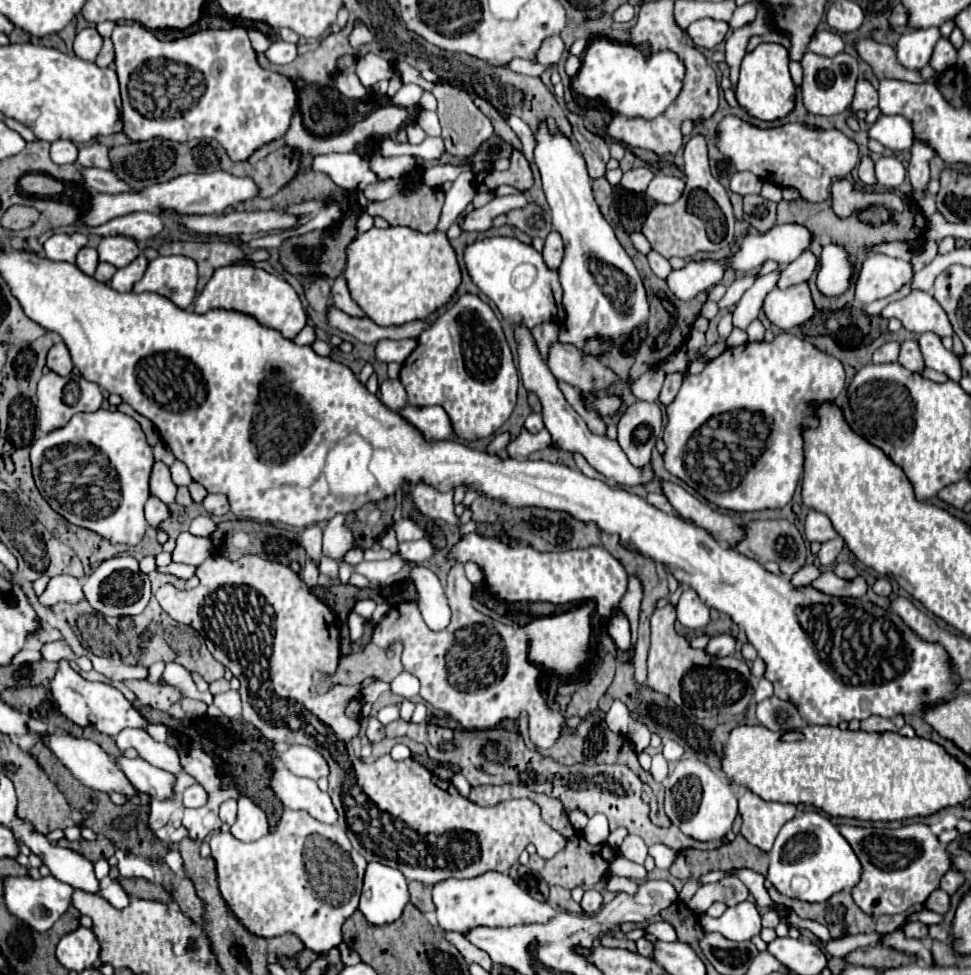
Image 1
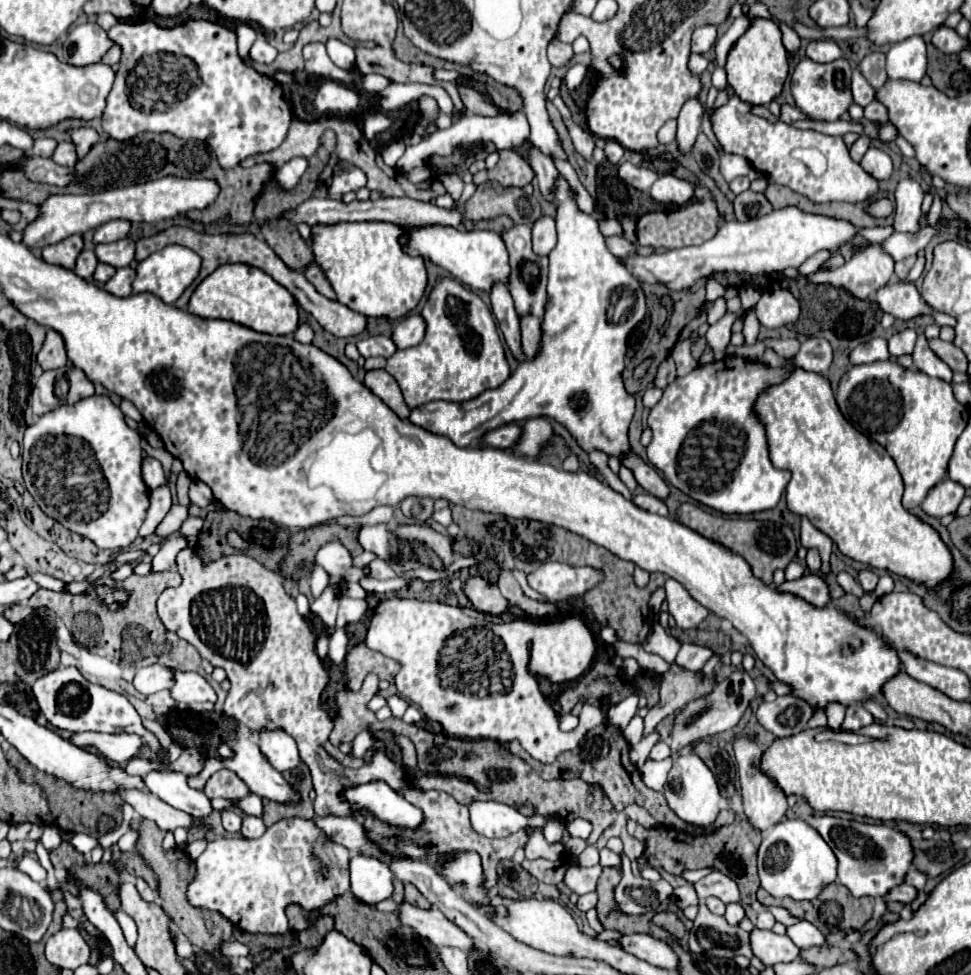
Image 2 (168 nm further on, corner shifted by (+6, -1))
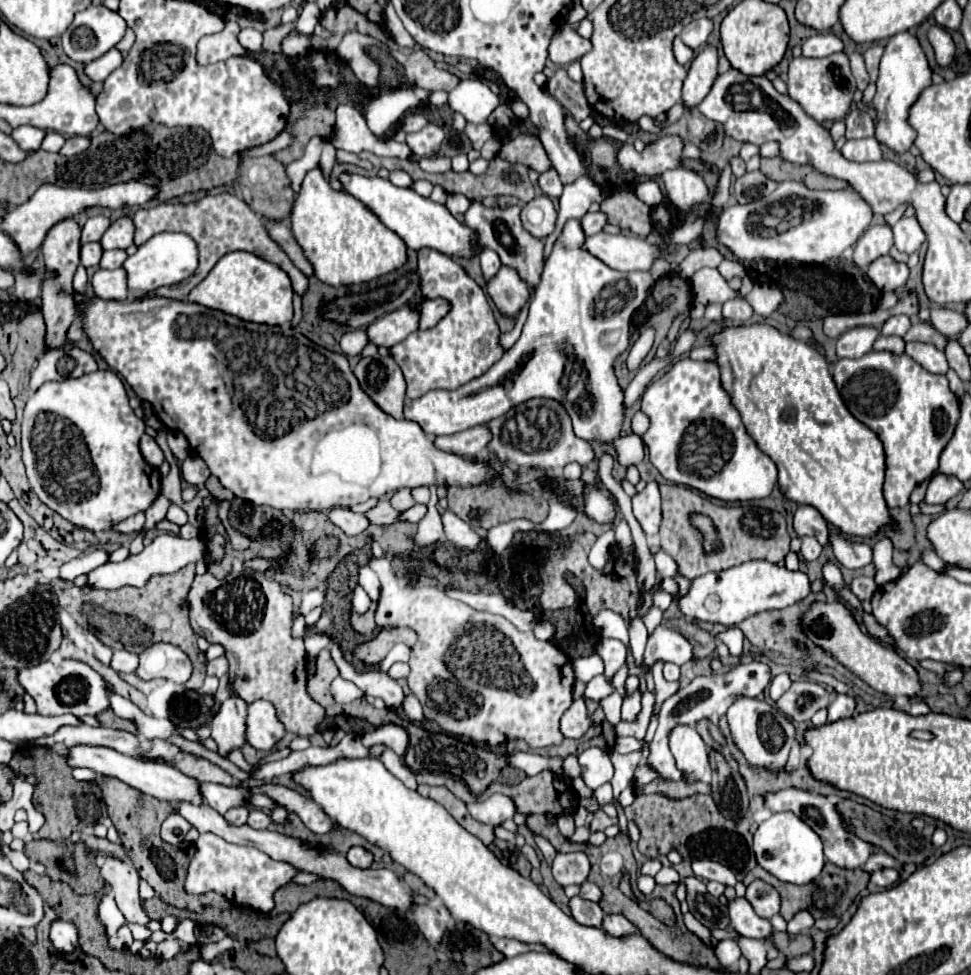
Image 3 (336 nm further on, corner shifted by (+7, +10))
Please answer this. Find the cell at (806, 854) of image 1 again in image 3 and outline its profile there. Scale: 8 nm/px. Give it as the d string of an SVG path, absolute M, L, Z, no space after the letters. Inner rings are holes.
M777 812L761 822L753 834L753 850L757 864L789 884L809 884L823 870L823 844L819 836L793 812Z

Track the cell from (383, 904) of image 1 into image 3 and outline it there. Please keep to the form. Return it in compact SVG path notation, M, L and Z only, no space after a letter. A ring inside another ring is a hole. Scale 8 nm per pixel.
M353 846L347 852L347 860L357 868L369 868L373 862L373 854L361 846Z

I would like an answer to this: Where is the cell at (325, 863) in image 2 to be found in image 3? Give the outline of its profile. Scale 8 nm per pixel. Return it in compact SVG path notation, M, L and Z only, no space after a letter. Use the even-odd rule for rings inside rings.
M201 834L199 840L195 842L195 856L189 864L189 874L185 882L185 890L191 894L203 894L203 892L219 892L225 896L231 904L235 906L247 906L259 912L269 912L273 910L273 892L295 876L295 868L283 862L271 860L265 852L261 852L255 847L237 846L229 844L223 838L215 834Z

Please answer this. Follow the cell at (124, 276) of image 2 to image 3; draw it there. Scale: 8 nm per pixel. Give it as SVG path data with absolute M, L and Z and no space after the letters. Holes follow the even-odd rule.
M123 268L117 270L97 270L91 278L91 286L97 298L101 300L127 300L127 276Z

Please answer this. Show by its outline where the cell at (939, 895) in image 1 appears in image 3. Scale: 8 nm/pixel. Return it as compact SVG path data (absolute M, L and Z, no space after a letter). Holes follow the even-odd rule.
M881 868L877 872L871 872L871 882L875 882L881 888L889 888L899 882L899 872L895 868Z

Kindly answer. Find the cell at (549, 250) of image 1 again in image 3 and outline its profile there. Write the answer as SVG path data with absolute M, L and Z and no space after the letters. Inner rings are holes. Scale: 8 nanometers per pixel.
M535 196L531 202L523 204L521 208L521 222L527 232L535 238L547 238L555 232L557 212L547 196Z

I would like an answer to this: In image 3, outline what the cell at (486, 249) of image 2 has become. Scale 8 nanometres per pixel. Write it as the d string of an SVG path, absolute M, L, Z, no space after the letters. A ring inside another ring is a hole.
M341 172L339 182L345 188L345 192L355 196L389 230L397 232L403 238L403 242L413 250L429 246L443 254L465 256L465 258L471 258L479 250L471 246L471 240L475 238L475 234L465 224L457 222L443 204L435 204L433 200L419 196L411 188L399 188L379 176L363 176L363 174L351 174L351 172Z

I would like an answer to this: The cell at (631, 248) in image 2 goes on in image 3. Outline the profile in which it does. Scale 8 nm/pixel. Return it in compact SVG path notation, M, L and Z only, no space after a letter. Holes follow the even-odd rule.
M587 212L587 214L583 214L581 216L581 228L583 228L583 232L587 234L587 236L593 236L593 234L597 234L597 232L601 232L601 228L605 226L605 216L603 216L603 212Z

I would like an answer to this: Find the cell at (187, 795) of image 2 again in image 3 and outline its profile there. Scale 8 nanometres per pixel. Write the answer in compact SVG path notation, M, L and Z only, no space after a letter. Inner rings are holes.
M203 782L203 798L205 802L215 808L219 814L227 812L229 808L235 806L249 806L249 788L245 786L223 786L223 784L211 784L211 782Z

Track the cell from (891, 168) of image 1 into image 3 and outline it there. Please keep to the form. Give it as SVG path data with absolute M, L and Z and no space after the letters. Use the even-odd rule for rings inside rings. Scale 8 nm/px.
M875 138L847 140L839 152L847 160L853 160L853 162L877 162L877 160L881 160L881 146Z

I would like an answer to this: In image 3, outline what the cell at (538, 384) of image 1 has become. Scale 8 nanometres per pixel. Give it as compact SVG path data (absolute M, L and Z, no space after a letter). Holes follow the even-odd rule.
M483 248L481 250L481 270L483 270L483 276L495 276L495 268L499 268L501 260L497 256L495 250L491 248Z

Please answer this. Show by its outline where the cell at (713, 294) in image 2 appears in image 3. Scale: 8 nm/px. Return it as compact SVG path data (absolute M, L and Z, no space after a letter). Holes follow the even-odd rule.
M695 248L689 252L687 258L681 260L679 264L679 276L681 278L691 278L695 270L703 268L703 266L711 266L717 268L723 260L723 254L717 248Z

